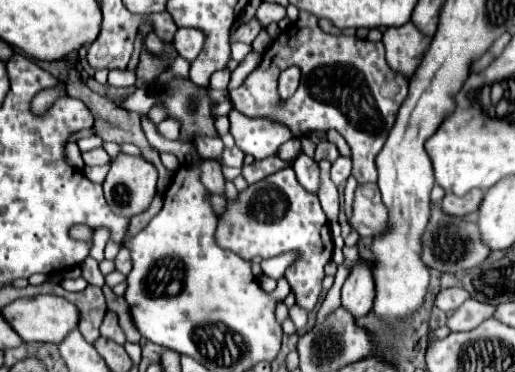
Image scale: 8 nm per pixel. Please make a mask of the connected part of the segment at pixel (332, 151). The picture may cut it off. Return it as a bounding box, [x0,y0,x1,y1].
[314,140,340,162]

